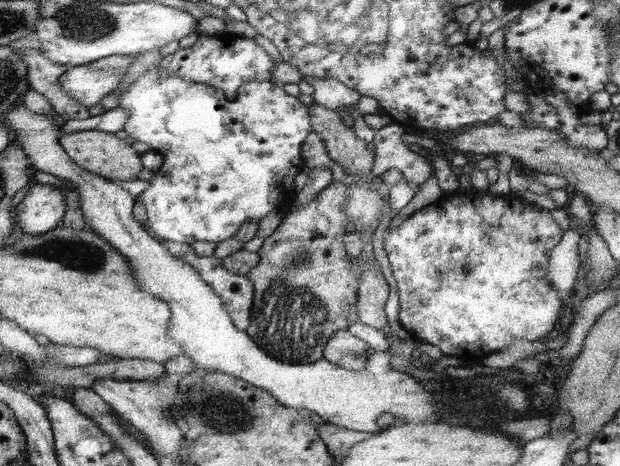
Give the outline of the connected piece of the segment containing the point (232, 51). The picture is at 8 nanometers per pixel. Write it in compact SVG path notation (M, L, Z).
M199 34L198 40L188 48L179 48L164 58L158 67L160 76L180 76L188 83L204 83L220 89L226 97L234 97L238 88L250 81L272 81L284 87L282 81L272 79L274 61L265 49L254 38L239 38L233 36L205 36Z

